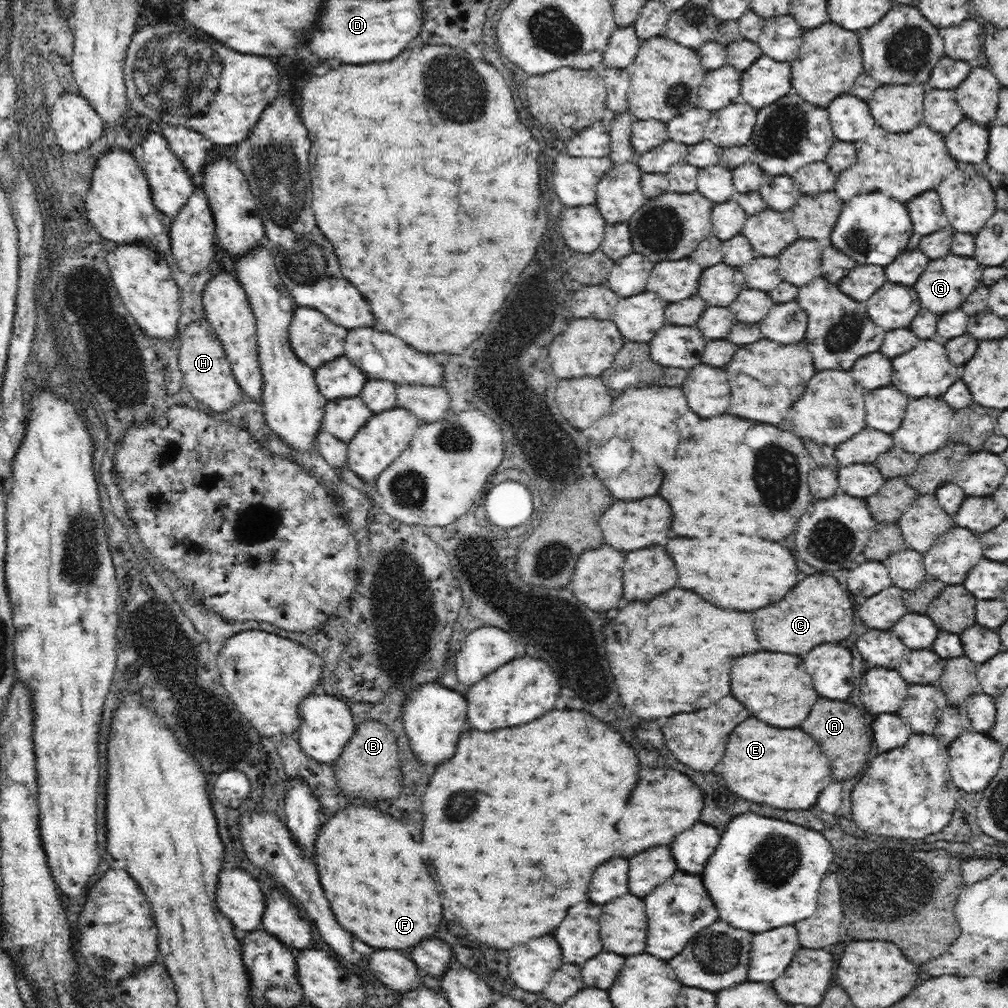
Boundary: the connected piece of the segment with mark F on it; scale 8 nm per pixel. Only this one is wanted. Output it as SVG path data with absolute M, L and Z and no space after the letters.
M350 804L348 808L338 810L338 814L334 814L328 824L322 826L316 842L314 860L318 866L320 884L326 898L330 900L334 916L344 930L352 932L362 942L374 948L410 950L420 940L436 934L442 920L440 892L436 890L436 880L430 876L418 852L418 842L414 842L412 834L408 834L402 820L396 820L376 808Z

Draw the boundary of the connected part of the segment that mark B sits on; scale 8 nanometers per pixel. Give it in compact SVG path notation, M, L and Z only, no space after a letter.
M370 720L356 725L353 737L335 760L335 779L345 796L359 797L363 802L396 798L403 789L403 767L396 737L382 721Z

